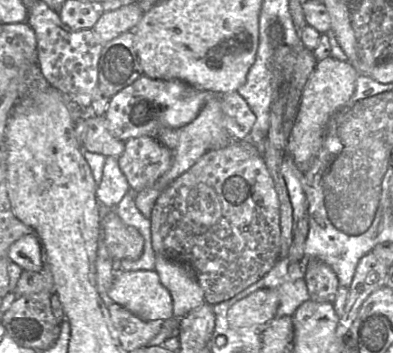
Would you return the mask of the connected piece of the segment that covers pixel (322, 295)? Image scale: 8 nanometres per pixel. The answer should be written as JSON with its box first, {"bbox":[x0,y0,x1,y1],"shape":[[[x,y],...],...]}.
{"bbox":[304,258,339,303],"shape":[[[310,258],[305,266],[304,280],[310,300],[333,303],[339,281],[336,273],[327,263],[318,258]]]}

